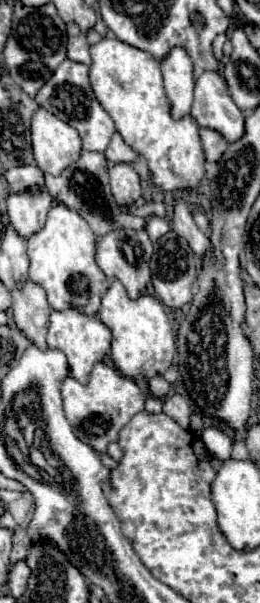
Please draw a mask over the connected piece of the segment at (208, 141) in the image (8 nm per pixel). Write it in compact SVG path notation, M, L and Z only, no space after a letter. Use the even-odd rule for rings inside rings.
M206 128L200 130L200 140L202 140L202 150L204 150L204 156L206 156L206 162L220 160L220 156L228 148L226 140L218 132L212 132L212 130L206 130Z

